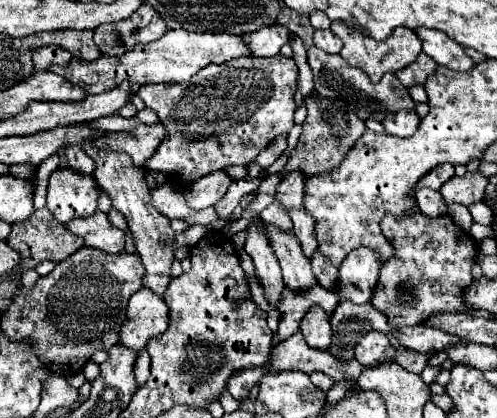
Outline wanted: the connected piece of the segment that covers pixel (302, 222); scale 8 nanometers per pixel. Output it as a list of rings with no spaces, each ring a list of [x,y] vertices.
[[[294,209],[294,213],[290,213],[290,217],[294,223],[294,235],[298,237],[304,255],[308,259],[312,259],[312,255],[318,249],[318,241],[314,237],[314,219],[304,209]]]

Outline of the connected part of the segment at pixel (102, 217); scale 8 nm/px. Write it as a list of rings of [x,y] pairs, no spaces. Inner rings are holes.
[[[96,211],[94,217],[72,221],[66,225],[74,235],[80,235],[86,241],[86,247],[94,247],[106,253],[122,253],[124,251],[124,231],[114,227],[108,221],[108,215]]]

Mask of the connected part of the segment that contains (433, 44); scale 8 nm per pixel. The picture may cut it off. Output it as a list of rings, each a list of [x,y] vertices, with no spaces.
[[[416,29],[418,37],[422,39],[424,53],[432,57],[438,65],[444,65],[452,71],[466,73],[474,67],[474,61],[466,55],[464,47],[446,37],[444,33],[438,33],[436,29]]]

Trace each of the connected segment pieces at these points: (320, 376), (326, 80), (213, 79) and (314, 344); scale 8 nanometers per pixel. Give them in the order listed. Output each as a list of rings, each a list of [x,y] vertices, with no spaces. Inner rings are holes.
[[[312,373],[312,375],[310,375],[310,381],[312,381],[316,387],[320,387],[322,391],[328,391],[328,389],[334,385],[334,379],[330,379],[330,375],[326,375],[326,373]]]
[[[318,47],[308,49],[308,65],[312,67],[312,73],[314,73],[316,93],[322,97],[328,97],[328,99],[344,99],[346,103],[352,105],[354,113],[358,117],[362,117],[364,121],[376,119],[382,123],[386,119],[386,115],[398,113],[400,109],[406,109],[406,111],[416,109],[416,103],[412,101],[408,89],[396,79],[394,73],[386,73],[380,83],[372,83],[370,77],[362,69],[350,67],[340,55],[322,53]]]
[[[284,55],[274,57],[238,57],[222,65],[210,65],[198,71],[186,83],[146,83],[138,89],[138,95],[144,99],[146,107],[154,109],[164,123],[168,137],[162,141],[154,157],[148,161],[150,171],[164,171],[174,177],[180,175],[180,181],[186,185],[194,183],[198,177],[204,177],[212,171],[226,167],[226,163],[250,163],[256,155],[268,147],[278,135],[288,135],[294,125],[296,101],[294,93],[298,91],[298,67],[294,59]]]
[[[318,305],[310,309],[300,321],[300,331],[304,335],[304,341],[312,349],[320,349],[320,351],[328,349],[330,337],[332,337],[332,329],[328,321],[330,321],[330,315],[324,309],[318,309]]]

